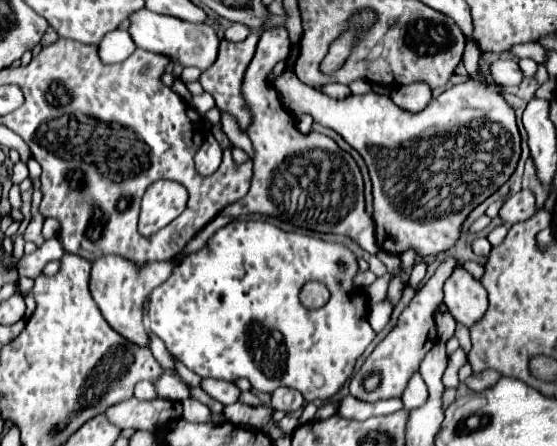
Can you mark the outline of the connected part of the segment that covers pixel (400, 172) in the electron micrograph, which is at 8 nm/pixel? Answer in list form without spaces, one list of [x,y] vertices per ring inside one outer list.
[[[291,69],[275,81],[275,89],[287,113],[293,117],[299,113],[311,115],[315,123],[339,133],[365,159],[373,181],[377,245],[391,255],[401,255],[413,249],[417,261],[425,261],[451,249],[461,235],[463,221],[513,175],[521,155],[515,111],[505,103],[497,85],[489,87],[487,83],[469,79],[467,83],[455,85],[435,97],[429,107],[419,113],[407,113],[393,105],[391,97],[377,95],[373,91],[365,95],[349,95],[345,99],[327,97],[325,93],[299,81]]]

